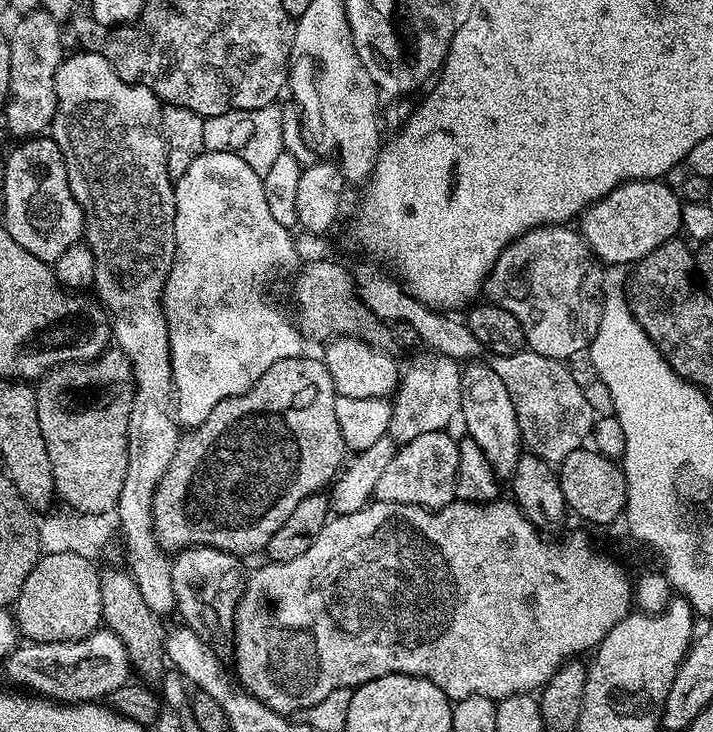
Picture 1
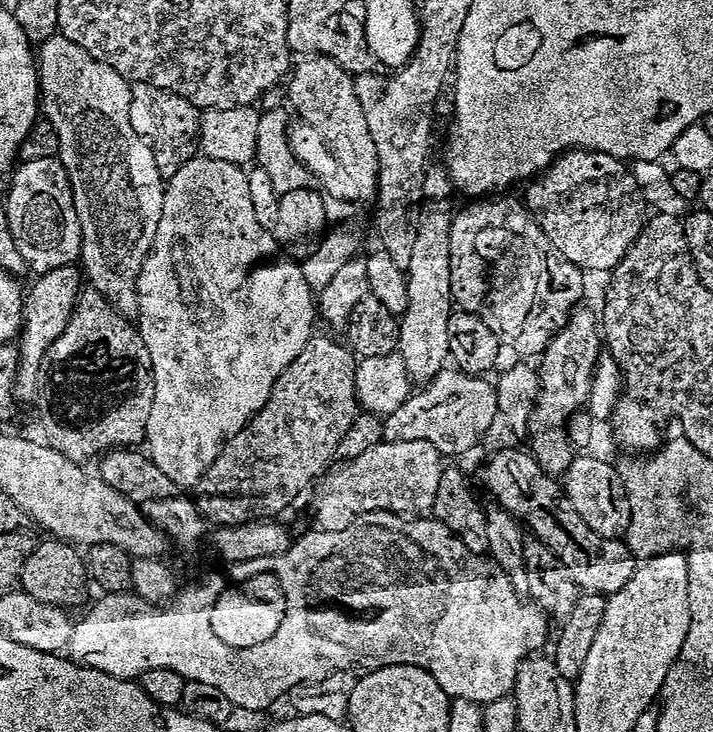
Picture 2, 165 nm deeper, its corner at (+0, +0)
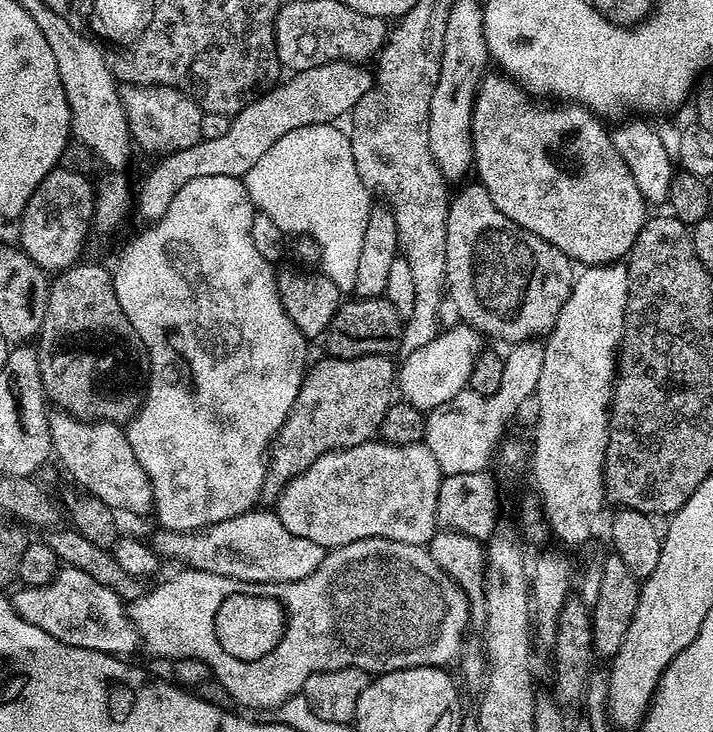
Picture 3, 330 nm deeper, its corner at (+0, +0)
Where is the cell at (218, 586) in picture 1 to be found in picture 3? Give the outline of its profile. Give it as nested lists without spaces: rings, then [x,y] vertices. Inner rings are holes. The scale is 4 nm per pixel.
[[[52,410],[48,413],[48,425],[50,426],[50,438],[55,459],[60,459],[60,464],[77,480],[79,487],[85,493],[96,496],[106,506],[115,509],[117,513],[133,512],[136,516],[144,516],[153,511],[152,483],[142,470],[138,458],[128,441],[128,433],[121,425],[111,424],[105,420],[79,420],[77,416],[71,416],[68,412]]]

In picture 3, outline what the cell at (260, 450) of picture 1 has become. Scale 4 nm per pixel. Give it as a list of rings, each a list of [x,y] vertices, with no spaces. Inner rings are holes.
[[[388,356],[323,359],[307,369],[296,404],[272,442],[264,474],[262,496],[265,501],[275,501],[292,479],[327,452],[341,452],[369,443],[379,433],[382,418],[386,418],[386,410],[394,403],[398,368],[395,363],[391,364]]]

